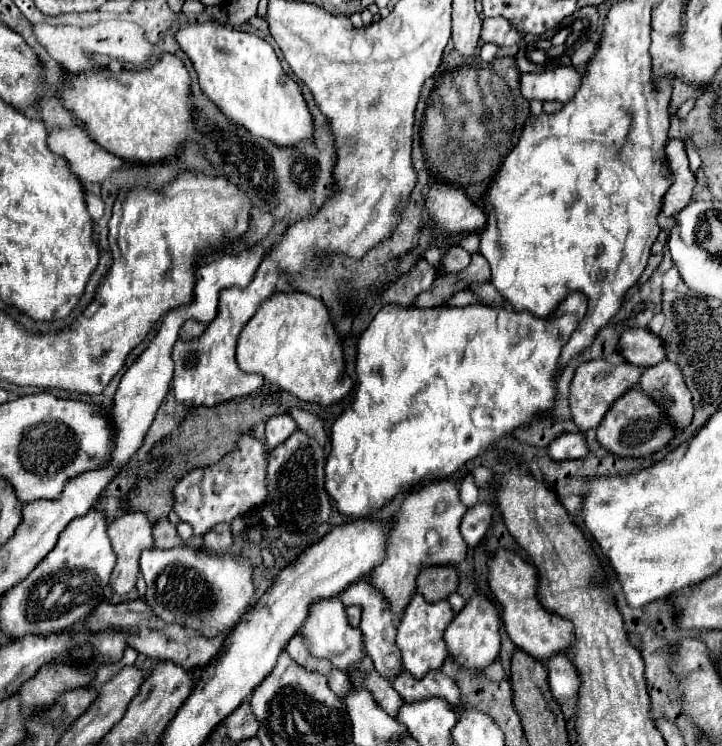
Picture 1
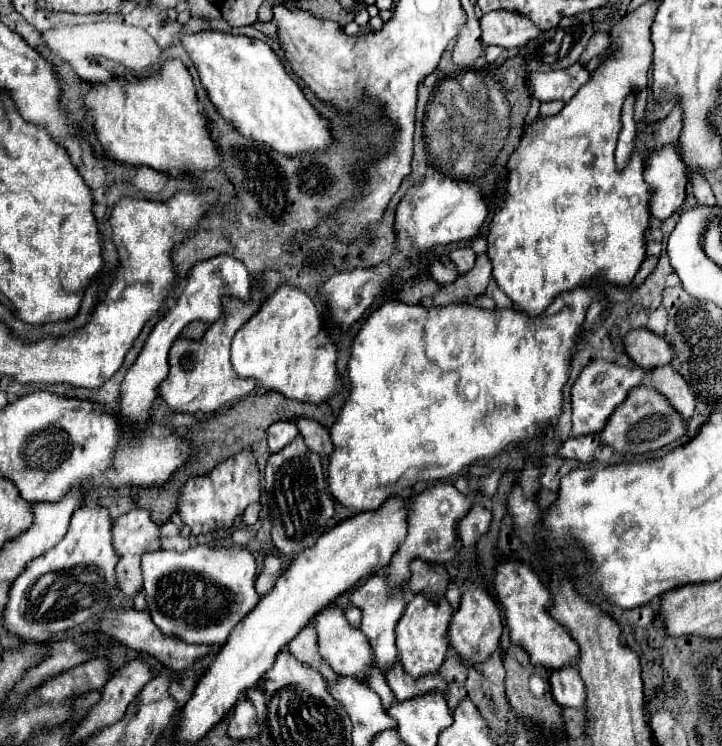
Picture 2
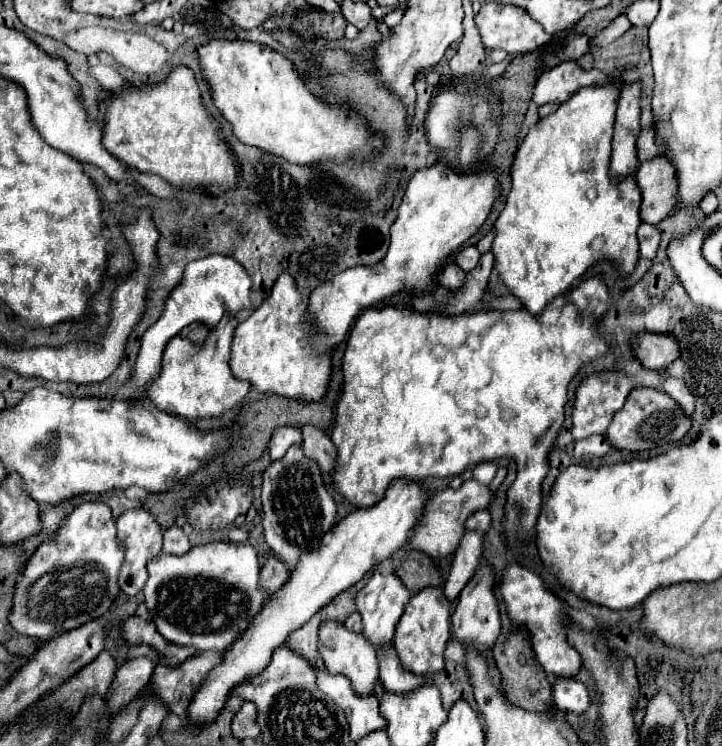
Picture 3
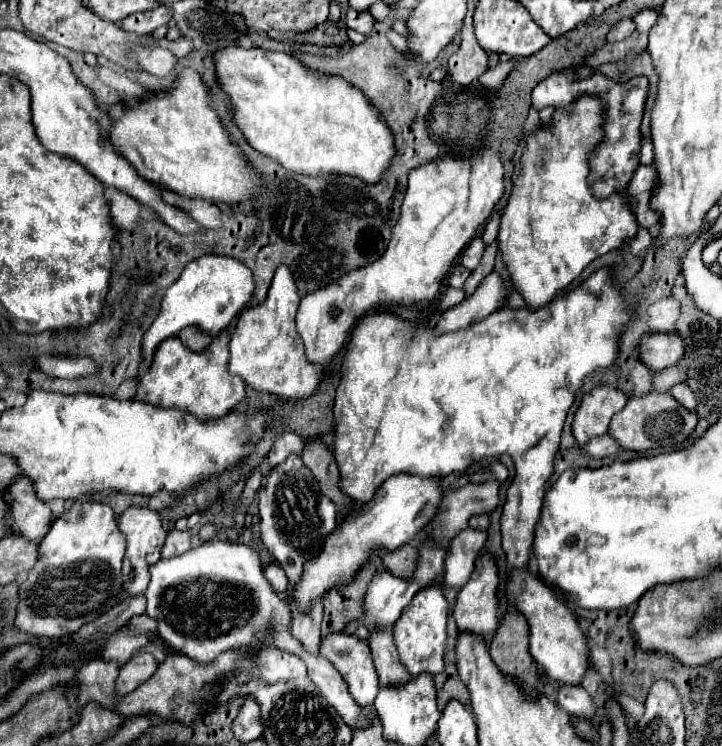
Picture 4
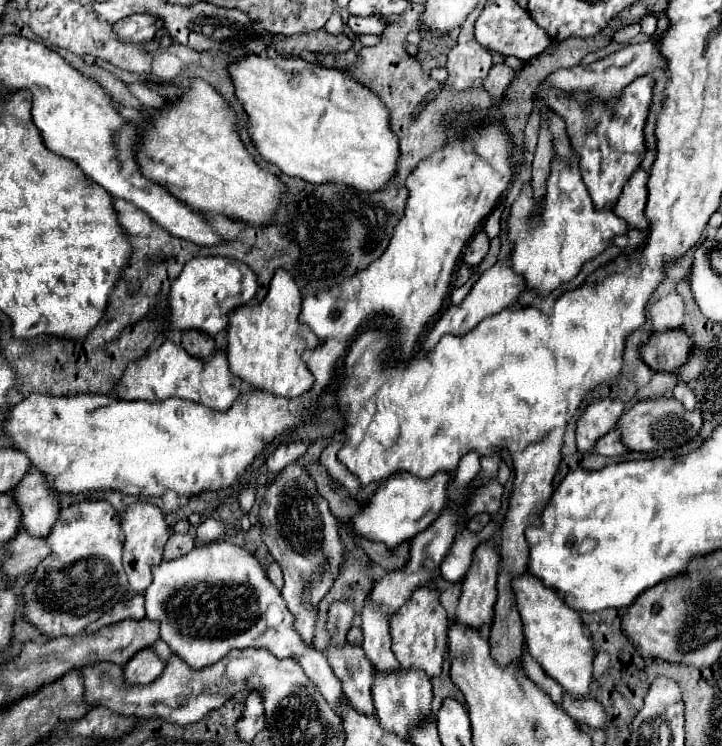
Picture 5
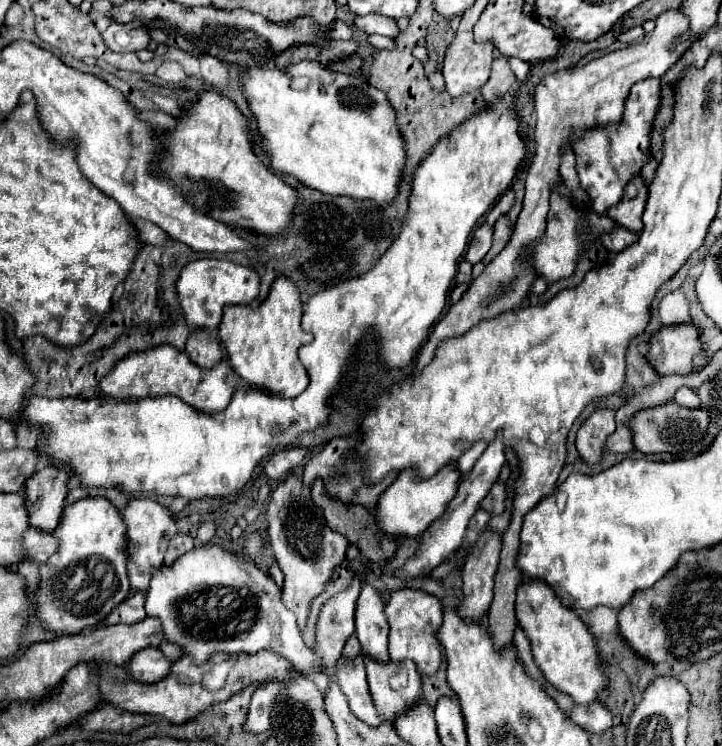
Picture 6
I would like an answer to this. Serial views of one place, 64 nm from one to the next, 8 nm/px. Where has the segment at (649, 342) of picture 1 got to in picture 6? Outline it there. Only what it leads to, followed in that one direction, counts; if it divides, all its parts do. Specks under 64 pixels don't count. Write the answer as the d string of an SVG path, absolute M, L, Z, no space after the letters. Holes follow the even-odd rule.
M692 324L662 326L650 340L648 362L660 376L694 372L694 356L706 350L700 332Z

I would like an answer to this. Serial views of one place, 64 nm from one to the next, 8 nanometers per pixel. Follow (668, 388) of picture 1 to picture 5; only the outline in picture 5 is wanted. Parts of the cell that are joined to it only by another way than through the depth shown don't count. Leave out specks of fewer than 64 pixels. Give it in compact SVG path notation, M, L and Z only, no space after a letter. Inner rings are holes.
M678 384L674 388L674 398L686 408L686 410L696 410L696 396L686 384Z

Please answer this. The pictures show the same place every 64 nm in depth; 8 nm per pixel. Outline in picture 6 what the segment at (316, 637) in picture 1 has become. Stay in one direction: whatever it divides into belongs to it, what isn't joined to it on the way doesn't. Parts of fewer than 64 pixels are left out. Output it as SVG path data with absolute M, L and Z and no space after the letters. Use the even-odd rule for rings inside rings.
M356 656L352 660L340 658L336 662L336 676L338 676L338 684L340 684L342 692L346 694L348 702L350 702L350 710L356 714L356 718L360 718L362 722L366 722L370 726L380 726L384 722L384 718L378 714L378 710L370 698L362 656Z

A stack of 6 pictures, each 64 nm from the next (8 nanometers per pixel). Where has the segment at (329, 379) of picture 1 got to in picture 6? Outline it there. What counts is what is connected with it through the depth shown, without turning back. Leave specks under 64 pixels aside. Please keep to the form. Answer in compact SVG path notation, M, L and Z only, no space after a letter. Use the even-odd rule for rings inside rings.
M280 276L270 296L258 306L226 306L220 322L220 340L226 346L228 360L234 372L248 384L262 388L280 398L302 394L308 384L308 374L298 360L298 348L310 344L310 336L300 330L302 302L298 288L288 278Z

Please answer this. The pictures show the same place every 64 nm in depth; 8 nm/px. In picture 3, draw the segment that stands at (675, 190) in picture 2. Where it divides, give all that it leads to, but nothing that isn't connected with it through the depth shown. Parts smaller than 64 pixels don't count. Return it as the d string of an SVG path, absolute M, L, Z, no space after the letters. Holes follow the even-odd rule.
M662 156L642 162L636 172L636 184L642 194L640 218L657 226L670 214L670 198L674 198L674 170L662 162Z

